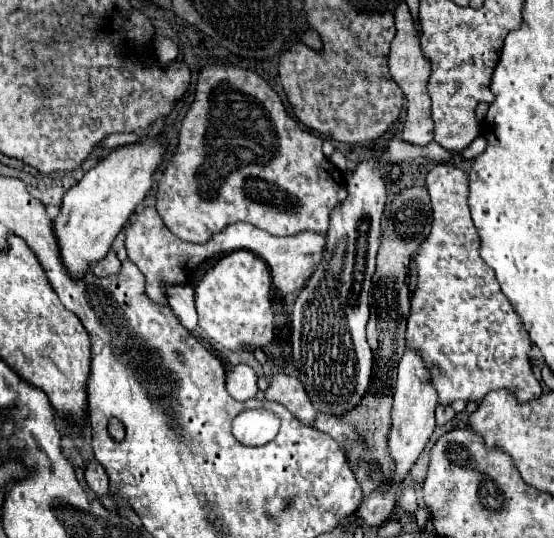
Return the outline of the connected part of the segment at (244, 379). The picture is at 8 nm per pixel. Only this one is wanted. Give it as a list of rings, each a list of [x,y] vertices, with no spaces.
[[[234,366],[232,370],[228,370],[226,374],[226,390],[234,400],[250,400],[256,396],[258,386],[256,386],[258,376],[254,374],[254,370],[250,366]]]

